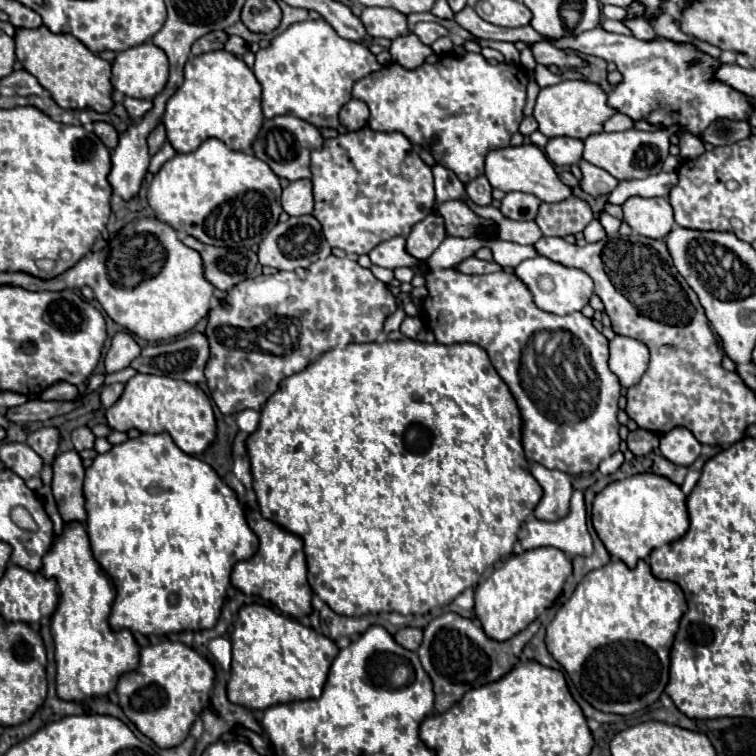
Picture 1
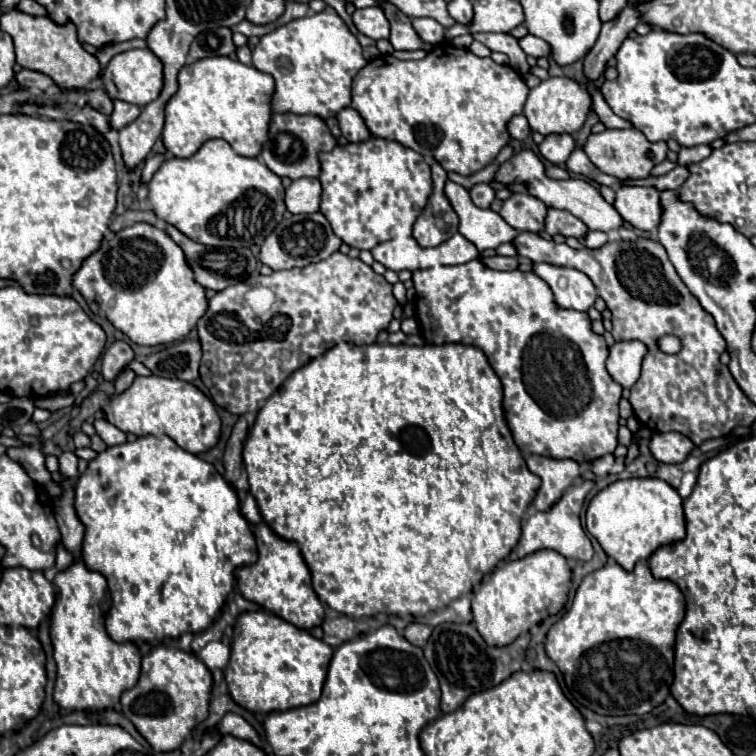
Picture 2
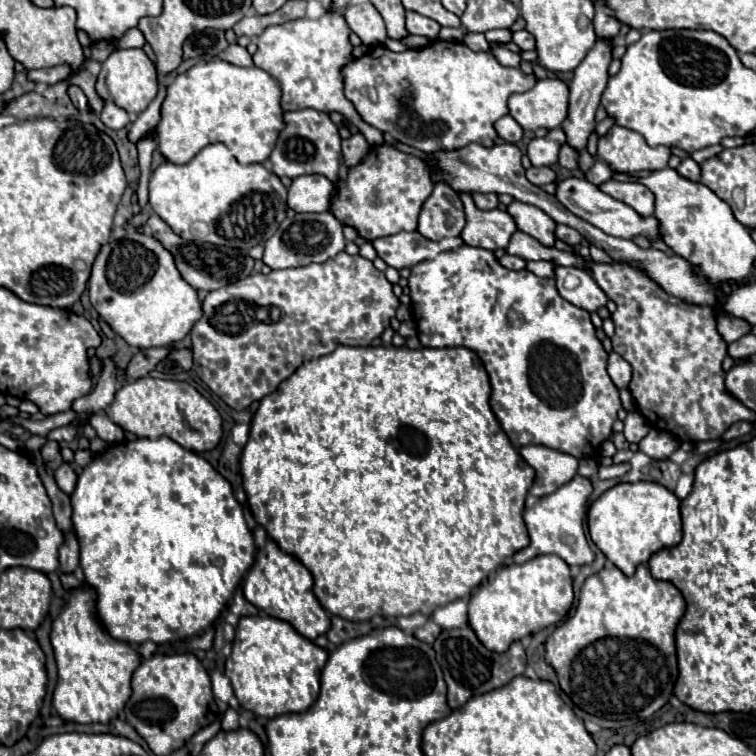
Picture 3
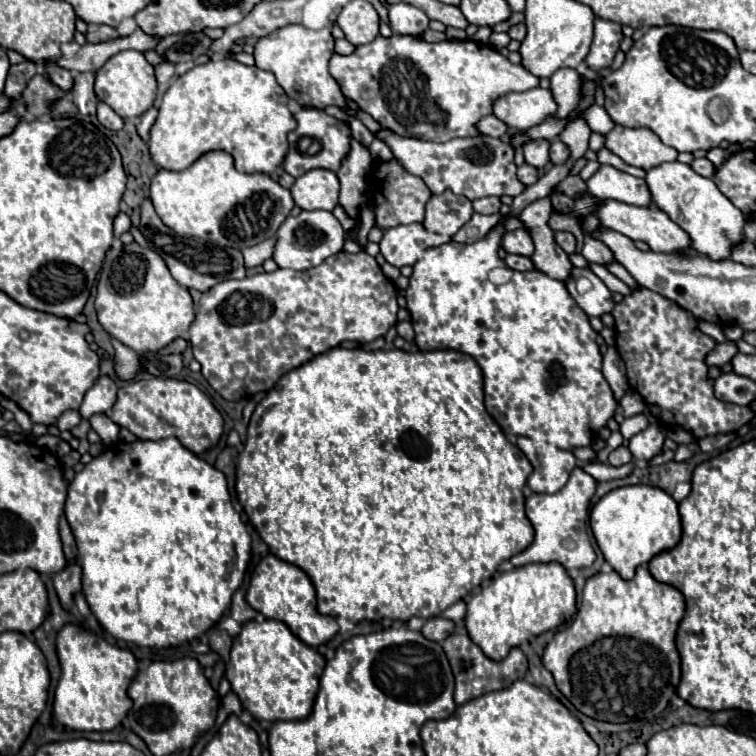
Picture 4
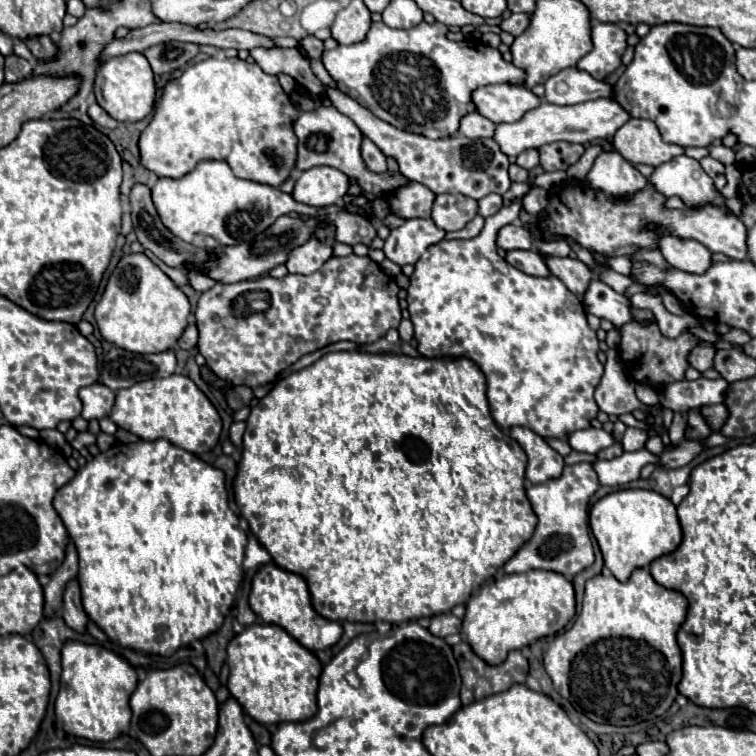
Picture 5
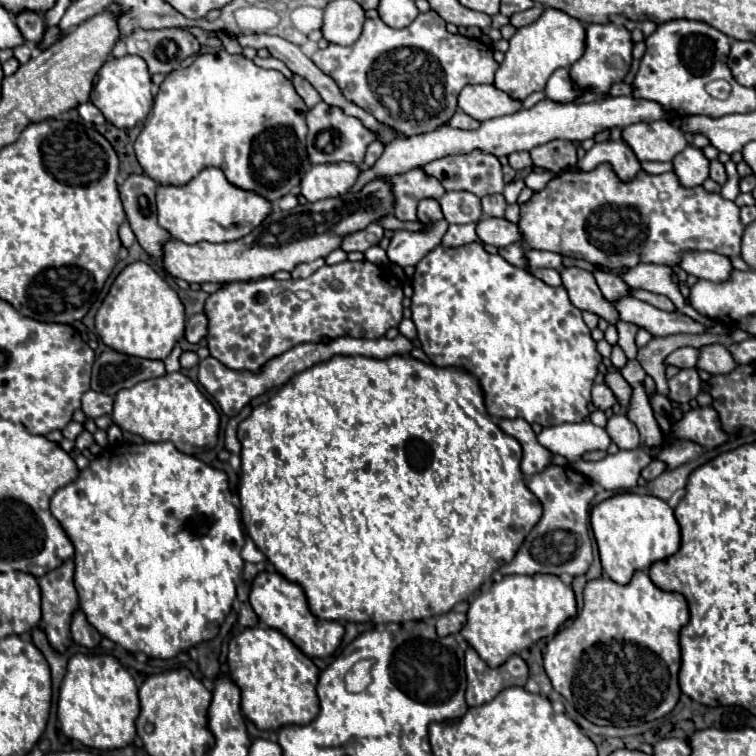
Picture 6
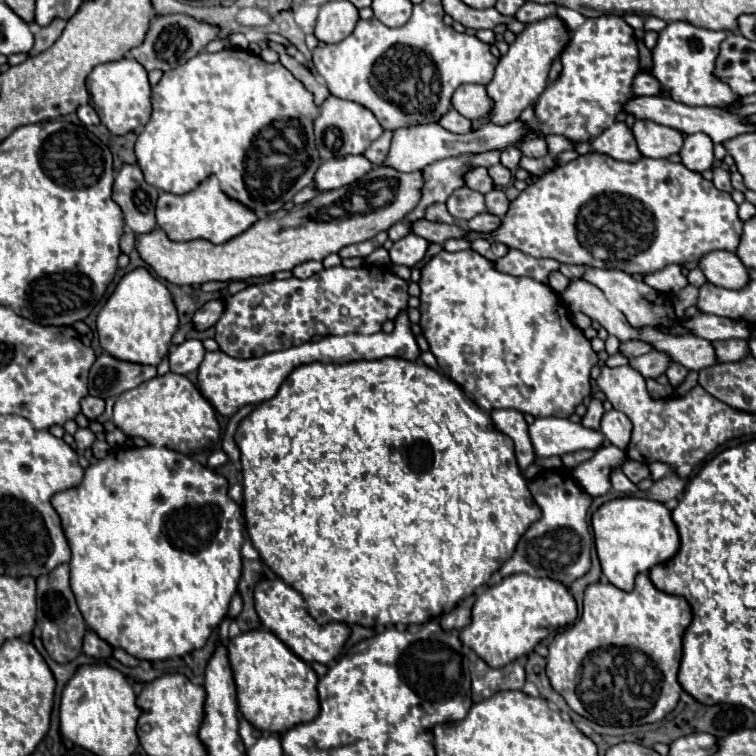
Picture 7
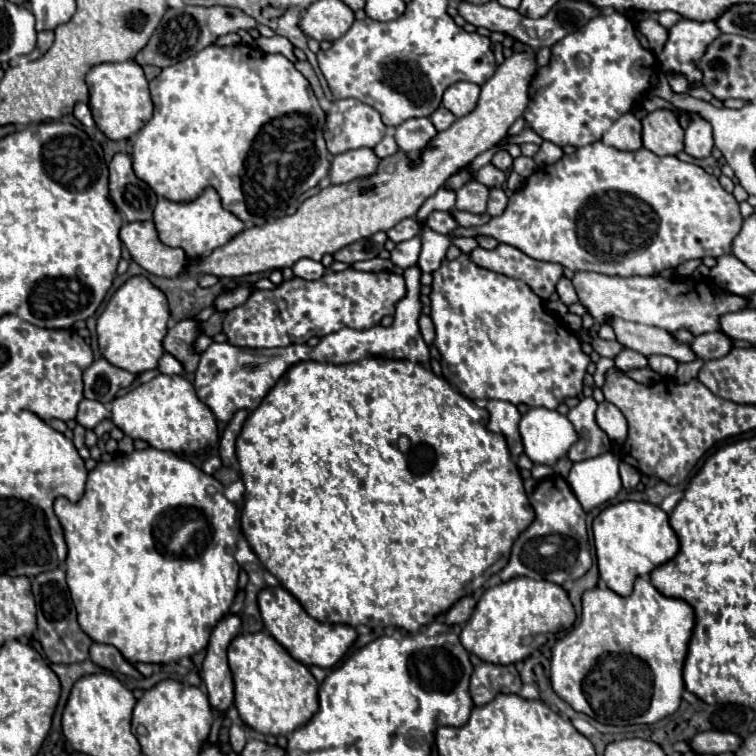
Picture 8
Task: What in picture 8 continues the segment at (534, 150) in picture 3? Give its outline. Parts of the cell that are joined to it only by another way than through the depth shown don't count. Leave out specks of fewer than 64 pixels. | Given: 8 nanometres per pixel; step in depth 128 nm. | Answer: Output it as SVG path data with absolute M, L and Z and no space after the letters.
M498 150L498 152L494 154L494 158L492 158L492 164L494 164L496 168L504 170L506 174L512 170L512 162L514 162L514 158L512 158L506 150Z

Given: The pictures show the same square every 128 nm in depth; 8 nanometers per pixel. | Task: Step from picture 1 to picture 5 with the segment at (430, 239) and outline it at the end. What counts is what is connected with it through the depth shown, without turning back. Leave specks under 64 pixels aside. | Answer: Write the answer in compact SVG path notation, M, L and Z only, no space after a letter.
M440 194L432 206L432 220L446 232L462 230L476 216L478 204L462 194Z

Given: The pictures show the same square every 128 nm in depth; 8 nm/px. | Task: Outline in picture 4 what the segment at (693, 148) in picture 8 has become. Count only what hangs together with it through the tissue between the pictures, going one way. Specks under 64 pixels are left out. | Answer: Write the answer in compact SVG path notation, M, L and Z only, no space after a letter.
M664 162L664 164L646 172L646 184L652 192L654 204L662 212L666 212L672 222L680 224L680 228L684 228L684 232L688 232L688 236L692 240L692 250L696 250L698 254L704 254L706 258L716 260L716 262L726 260L726 258L732 256L732 250L744 242L744 222L746 222L746 218L742 216L742 212L718 190L718 186L710 178L704 178L704 176L696 174L688 164Z

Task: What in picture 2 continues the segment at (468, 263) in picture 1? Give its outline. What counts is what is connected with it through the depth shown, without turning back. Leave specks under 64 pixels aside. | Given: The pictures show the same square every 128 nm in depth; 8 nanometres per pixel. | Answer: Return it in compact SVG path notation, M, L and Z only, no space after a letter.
M492 256L492 258L480 258L482 264L486 264L492 270L514 270L518 266L516 258L504 258L504 256Z

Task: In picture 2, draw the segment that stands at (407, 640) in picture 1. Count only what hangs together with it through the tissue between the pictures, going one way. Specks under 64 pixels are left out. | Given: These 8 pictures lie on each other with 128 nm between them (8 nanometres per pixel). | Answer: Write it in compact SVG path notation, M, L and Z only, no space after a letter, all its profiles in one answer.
M408 624L406 630L404 630L404 638L410 644L416 644L420 648L426 644L426 640L430 638L430 634L432 634L432 628L424 626L424 624Z

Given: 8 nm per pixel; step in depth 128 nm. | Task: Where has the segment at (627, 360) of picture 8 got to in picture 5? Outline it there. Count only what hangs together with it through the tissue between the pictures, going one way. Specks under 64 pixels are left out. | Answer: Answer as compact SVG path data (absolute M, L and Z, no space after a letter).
M698 346L692 350L690 354L690 364L700 370L700 372L706 372L708 368L712 368L712 360L716 356L716 348L712 346Z

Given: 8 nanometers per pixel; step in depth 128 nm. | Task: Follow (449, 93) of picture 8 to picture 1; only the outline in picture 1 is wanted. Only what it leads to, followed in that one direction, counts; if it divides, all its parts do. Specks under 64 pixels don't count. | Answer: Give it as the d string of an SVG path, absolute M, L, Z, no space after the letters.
M564 80L556 86L542 88L534 106L538 130L548 138L572 136L586 140L590 134L600 134L604 130L604 122L614 114L616 110L608 104L608 94L602 90L602 86L588 80Z

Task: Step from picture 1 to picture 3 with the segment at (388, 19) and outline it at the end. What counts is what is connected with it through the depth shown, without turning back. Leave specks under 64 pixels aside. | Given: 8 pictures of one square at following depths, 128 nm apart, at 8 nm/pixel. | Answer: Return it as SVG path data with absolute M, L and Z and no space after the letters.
M370 2L348 6L344 12L344 18L350 30L358 34L366 46L382 46L386 42L388 38L386 24L380 12L376 12L376 8Z

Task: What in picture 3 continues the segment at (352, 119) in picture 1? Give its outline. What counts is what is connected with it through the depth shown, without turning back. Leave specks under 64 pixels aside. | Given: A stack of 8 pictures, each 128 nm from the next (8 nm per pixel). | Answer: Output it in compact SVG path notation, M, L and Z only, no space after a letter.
M356 132L356 134L352 134L350 138L342 140L342 154L344 154L346 166L358 164L358 162L366 156L368 150L370 150L370 144L364 140L362 132Z

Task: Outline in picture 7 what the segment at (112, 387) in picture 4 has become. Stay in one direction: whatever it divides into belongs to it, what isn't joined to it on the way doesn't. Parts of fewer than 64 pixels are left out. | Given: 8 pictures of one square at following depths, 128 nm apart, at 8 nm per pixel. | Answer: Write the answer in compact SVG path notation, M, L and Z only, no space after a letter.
M86 396L80 404L82 404L82 412L84 412L84 416L90 418L90 420L102 416L102 414L104 414L104 406L106 406L104 400L98 398L98 396Z

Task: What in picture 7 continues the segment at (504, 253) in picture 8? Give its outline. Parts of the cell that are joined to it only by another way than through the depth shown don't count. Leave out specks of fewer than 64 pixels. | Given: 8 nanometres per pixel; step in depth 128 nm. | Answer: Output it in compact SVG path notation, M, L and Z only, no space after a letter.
M510 250L504 258L494 262L498 270L512 274L512 276L528 276L540 282L546 282L548 274L558 270L560 262L552 260L552 258L536 258L536 256L528 256L520 250Z

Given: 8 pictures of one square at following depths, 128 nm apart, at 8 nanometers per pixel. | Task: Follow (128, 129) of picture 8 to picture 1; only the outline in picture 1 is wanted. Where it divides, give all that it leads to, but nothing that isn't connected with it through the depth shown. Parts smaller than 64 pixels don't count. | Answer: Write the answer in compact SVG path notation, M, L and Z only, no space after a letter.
M152 42L118 52L112 62L112 86L124 96L152 100L168 82L168 58Z

